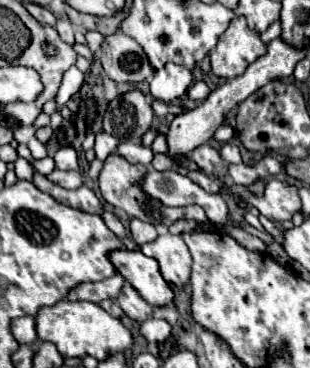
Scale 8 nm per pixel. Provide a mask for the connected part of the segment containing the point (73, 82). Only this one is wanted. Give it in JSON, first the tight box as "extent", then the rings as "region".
{"extent":[55,65,85,109],"region":[[[75,65],[70,67],[63,75],[61,86],[55,97],[58,109],[61,109],[68,100],[77,93],[84,83],[85,76]]]}

